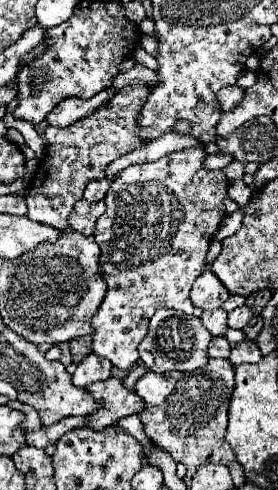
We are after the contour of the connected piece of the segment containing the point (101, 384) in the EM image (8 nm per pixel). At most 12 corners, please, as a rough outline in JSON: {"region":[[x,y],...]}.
{"region":[[116,377],[86,391],[100,405],[88,427],[104,431],[118,419],[140,413],[142,399]]}

